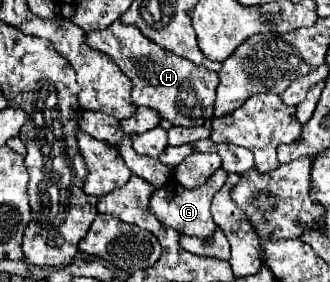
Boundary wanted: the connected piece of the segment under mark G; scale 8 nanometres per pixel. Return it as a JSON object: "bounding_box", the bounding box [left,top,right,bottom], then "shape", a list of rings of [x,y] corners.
{"bounding_box":[150,168,228,242],"shape":[[[218,168],[208,178],[208,182],[196,190],[186,190],[178,184],[168,184],[164,188],[158,188],[150,198],[150,210],[164,226],[176,230],[178,234],[196,236],[196,238],[202,238],[204,242],[210,242],[210,238],[214,236],[214,230],[216,230],[216,224],[214,224],[212,212],[210,212],[210,204],[212,204],[212,196],[226,184],[226,178],[228,178],[228,172]]]}

